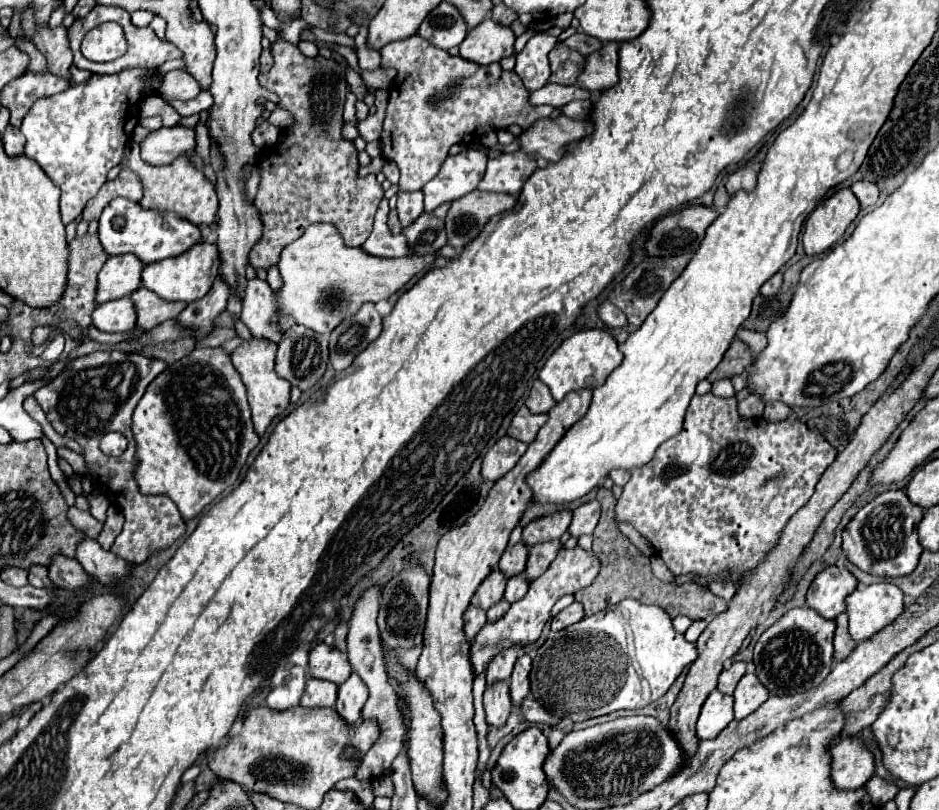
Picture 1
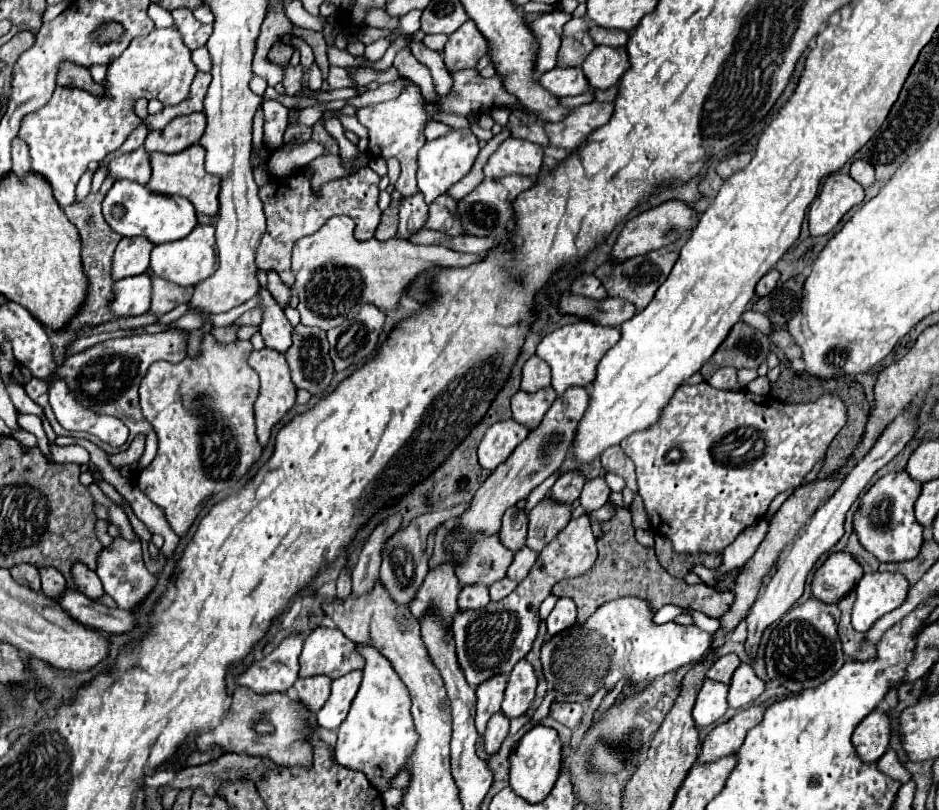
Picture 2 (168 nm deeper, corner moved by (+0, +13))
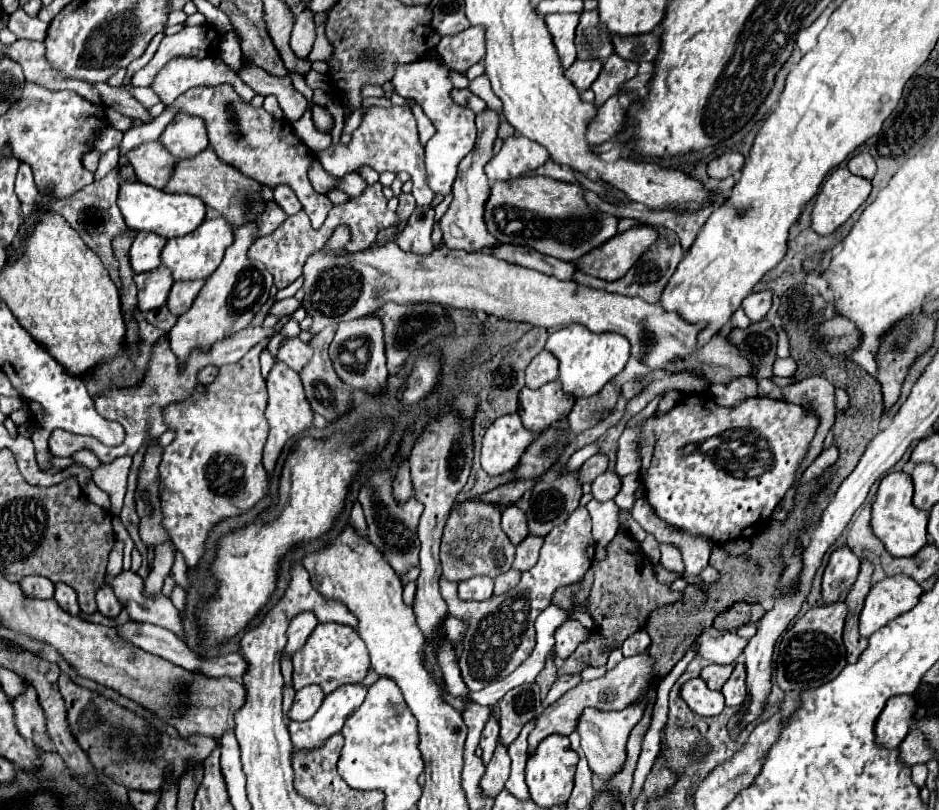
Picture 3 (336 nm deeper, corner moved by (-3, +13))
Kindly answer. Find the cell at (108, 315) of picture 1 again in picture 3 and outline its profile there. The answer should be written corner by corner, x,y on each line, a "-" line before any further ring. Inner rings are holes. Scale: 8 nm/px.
159,266
151,272
135,274
133,282
137,284
137,306
141,312
149,312
153,308
159,308
165,304
167,294
173,286
171,272
165,266

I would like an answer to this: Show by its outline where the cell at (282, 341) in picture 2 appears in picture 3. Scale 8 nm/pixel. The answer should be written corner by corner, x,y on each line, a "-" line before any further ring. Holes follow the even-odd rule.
285,338
277,352
277,360
285,362
295,372
299,372
309,362
309,358
311,358
311,348
299,338

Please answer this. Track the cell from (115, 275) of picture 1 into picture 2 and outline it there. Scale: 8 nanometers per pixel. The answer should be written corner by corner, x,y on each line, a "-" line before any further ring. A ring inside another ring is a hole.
144,236
122,238
114,252
114,266
112,266
114,280
144,274
150,266
152,248
154,244
148,242

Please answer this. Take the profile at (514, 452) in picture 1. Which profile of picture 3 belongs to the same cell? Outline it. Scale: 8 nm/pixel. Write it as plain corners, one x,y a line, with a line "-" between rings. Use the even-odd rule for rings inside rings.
507,414
507,416
497,418
497,420
489,426
489,430
485,432
485,436
483,436
483,446
481,446
481,466
483,466
483,470
485,470
487,474
491,474
491,476
511,472
511,470
517,466
517,462
519,462
523,450
525,450
531,442
533,442
533,432
529,432
529,430
521,424
519,414

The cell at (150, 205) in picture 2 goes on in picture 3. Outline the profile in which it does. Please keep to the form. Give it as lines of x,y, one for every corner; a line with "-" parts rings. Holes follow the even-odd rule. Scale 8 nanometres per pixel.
121,182
117,204
119,204
119,210
121,210
129,230
153,232
167,240
191,234
205,218
205,204
197,196
167,194
149,184
143,184
143,182

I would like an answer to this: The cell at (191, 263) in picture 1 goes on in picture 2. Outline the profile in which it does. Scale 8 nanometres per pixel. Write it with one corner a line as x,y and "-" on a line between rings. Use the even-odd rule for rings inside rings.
198,224
186,238
170,242
170,244
158,244
152,250
150,256
150,270
154,276
160,276
164,280
170,280
180,286
194,286
202,280
206,280
210,274
216,272
216,252
214,252
214,226
202,226

